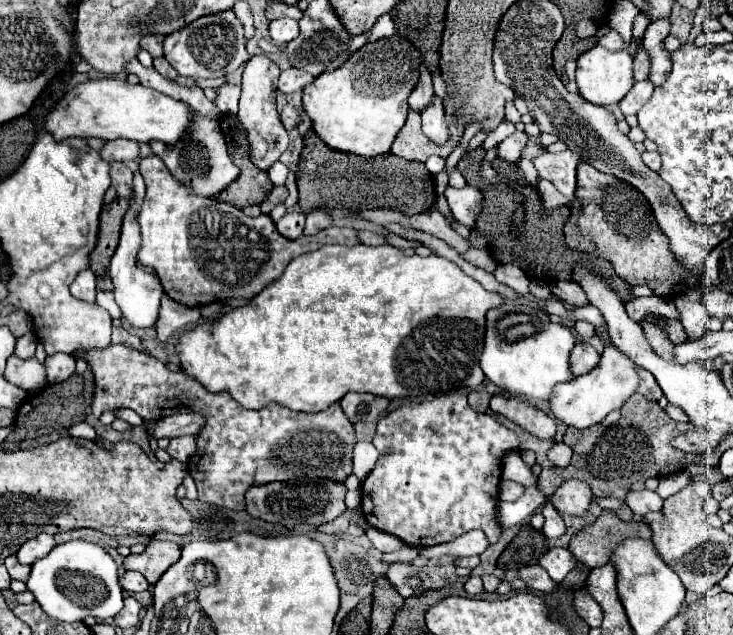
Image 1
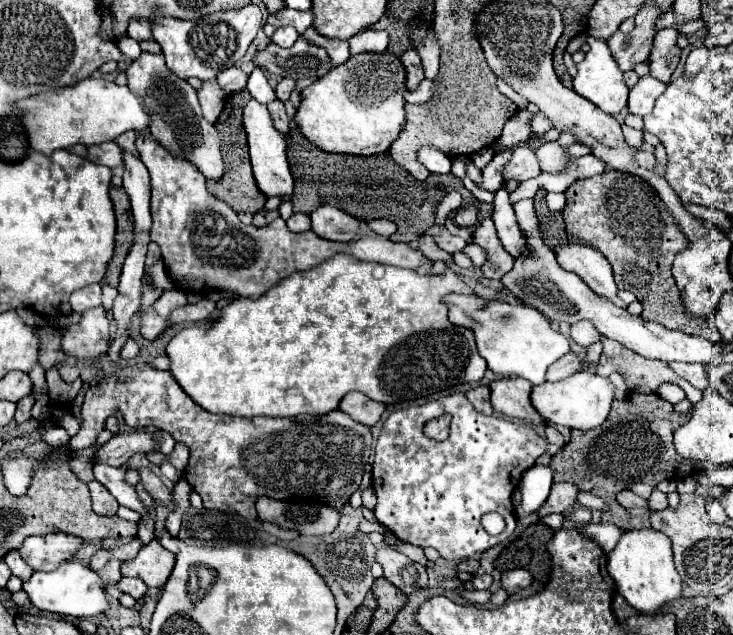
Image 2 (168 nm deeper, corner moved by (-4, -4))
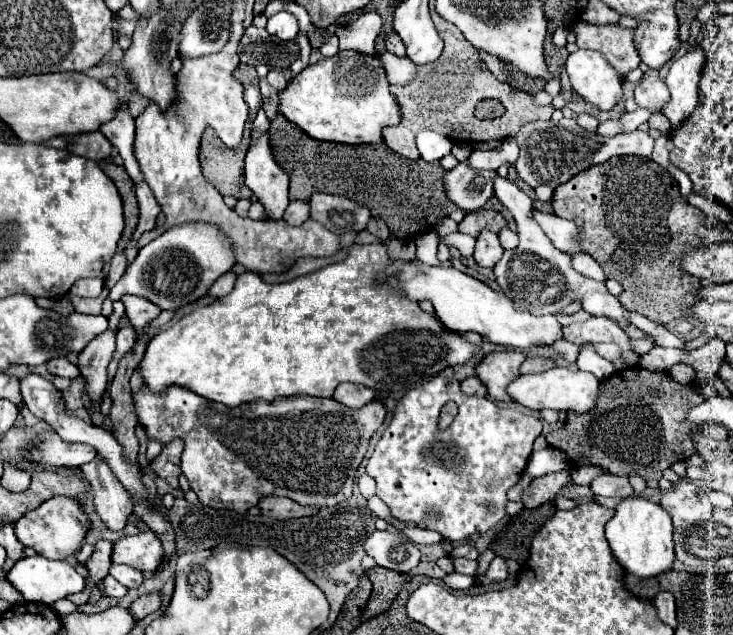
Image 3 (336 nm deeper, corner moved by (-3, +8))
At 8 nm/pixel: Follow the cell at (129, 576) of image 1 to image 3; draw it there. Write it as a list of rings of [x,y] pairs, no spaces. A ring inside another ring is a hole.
[[[111,564],[109,574],[117,582],[121,582],[125,588],[139,588],[141,582],[143,582],[143,574],[139,570],[129,568],[129,566],[121,566],[121,564]]]

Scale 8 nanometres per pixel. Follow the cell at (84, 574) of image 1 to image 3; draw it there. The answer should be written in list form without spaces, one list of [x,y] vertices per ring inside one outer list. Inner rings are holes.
[[[39,554],[31,556],[31,558],[21,558],[19,562],[15,562],[15,566],[7,572],[5,578],[15,586],[15,590],[27,602],[37,602],[37,604],[47,604],[47,606],[65,598],[67,594],[75,594],[75,592],[81,592],[85,588],[85,578],[79,576],[69,562],[49,560],[49,558],[39,556]]]

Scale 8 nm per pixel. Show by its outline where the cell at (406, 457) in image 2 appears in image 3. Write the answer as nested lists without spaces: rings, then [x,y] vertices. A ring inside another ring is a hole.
[[[433,376],[429,382],[409,390],[399,400],[389,428],[367,462],[367,474],[377,482],[377,496],[391,508],[397,520],[417,524],[427,530],[437,530],[449,542],[465,540],[473,534],[485,534],[505,516],[507,490],[521,480],[533,452],[533,442],[541,434],[541,428],[541,420],[535,416],[501,408],[489,398],[463,394],[457,378]],[[449,400],[459,406],[459,414],[447,430],[439,430],[439,410]],[[485,504],[495,504],[495,510],[489,512]],[[427,508],[435,510],[435,514],[429,518],[425,518]]]

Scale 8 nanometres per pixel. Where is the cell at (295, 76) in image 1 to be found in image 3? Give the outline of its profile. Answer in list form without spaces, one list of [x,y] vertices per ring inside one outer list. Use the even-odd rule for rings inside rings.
[[[271,70],[271,72],[267,74],[267,82],[269,82],[275,90],[279,90],[279,92],[287,86],[287,80],[285,80],[285,76],[283,76],[281,70]]]

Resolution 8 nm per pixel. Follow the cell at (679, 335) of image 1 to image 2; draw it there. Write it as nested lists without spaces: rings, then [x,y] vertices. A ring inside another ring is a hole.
[[[604,170],[598,176],[576,180],[566,190],[566,208],[562,210],[566,222],[568,242],[580,246],[592,246],[612,266],[614,280],[620,290],[630,290],[644,306],[642,318],[660,322],[664,328],[682,330],[686,334],[702,334],[708,324],[692,320],[682,306],[680,290],[672,278],[672,262],[680,248],[686,246],[686,236],[674,226],[672,216],[666,212],[666,236],[664,218],[666,210],[658,194],[638,176],[626,172]]]

